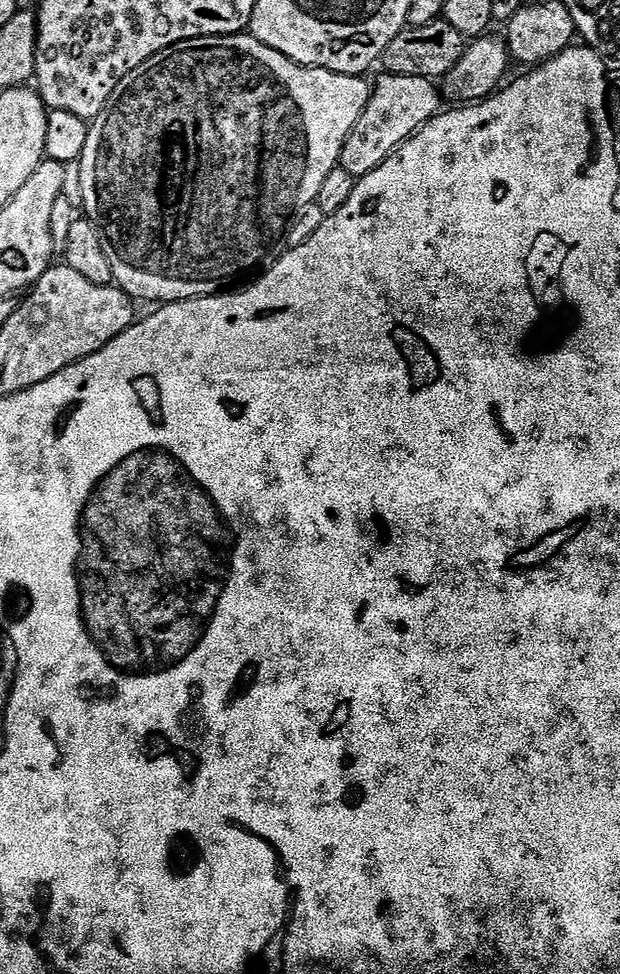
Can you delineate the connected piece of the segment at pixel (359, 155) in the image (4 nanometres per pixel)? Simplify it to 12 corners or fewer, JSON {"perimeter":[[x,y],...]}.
{"perimeter":[[433,81],[371,85],[338,166],[378,170],[442,108]]}

